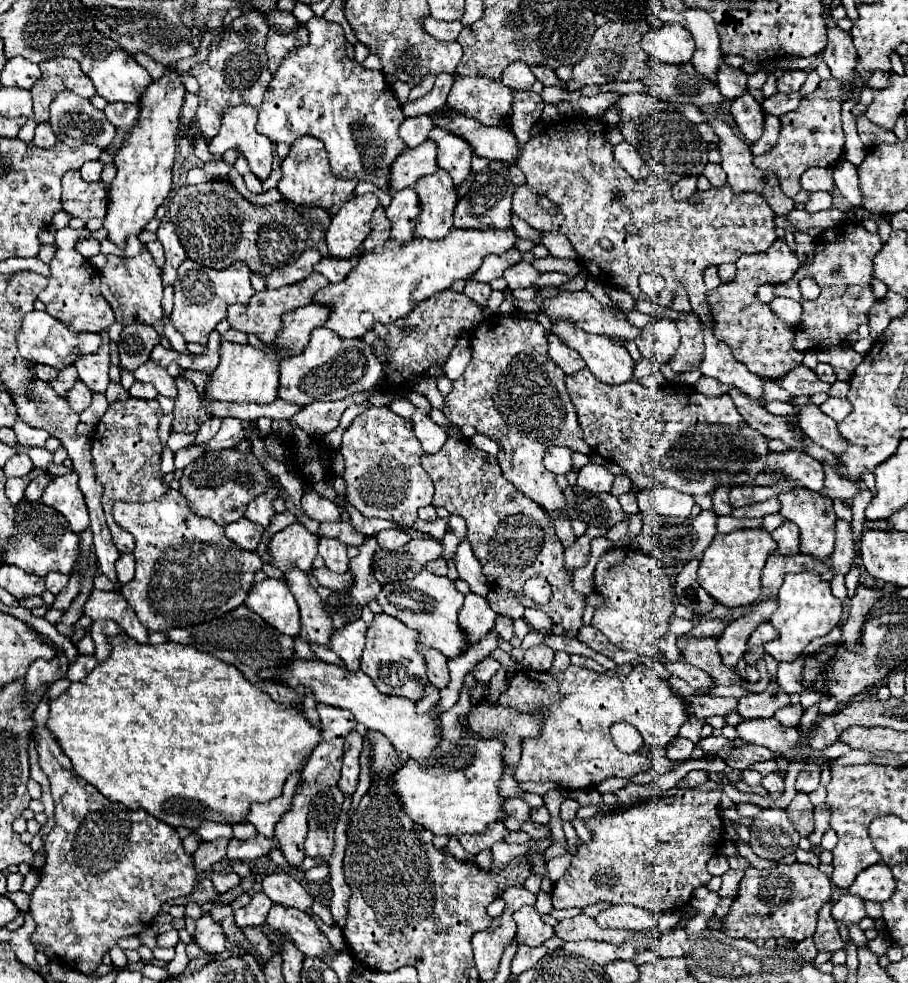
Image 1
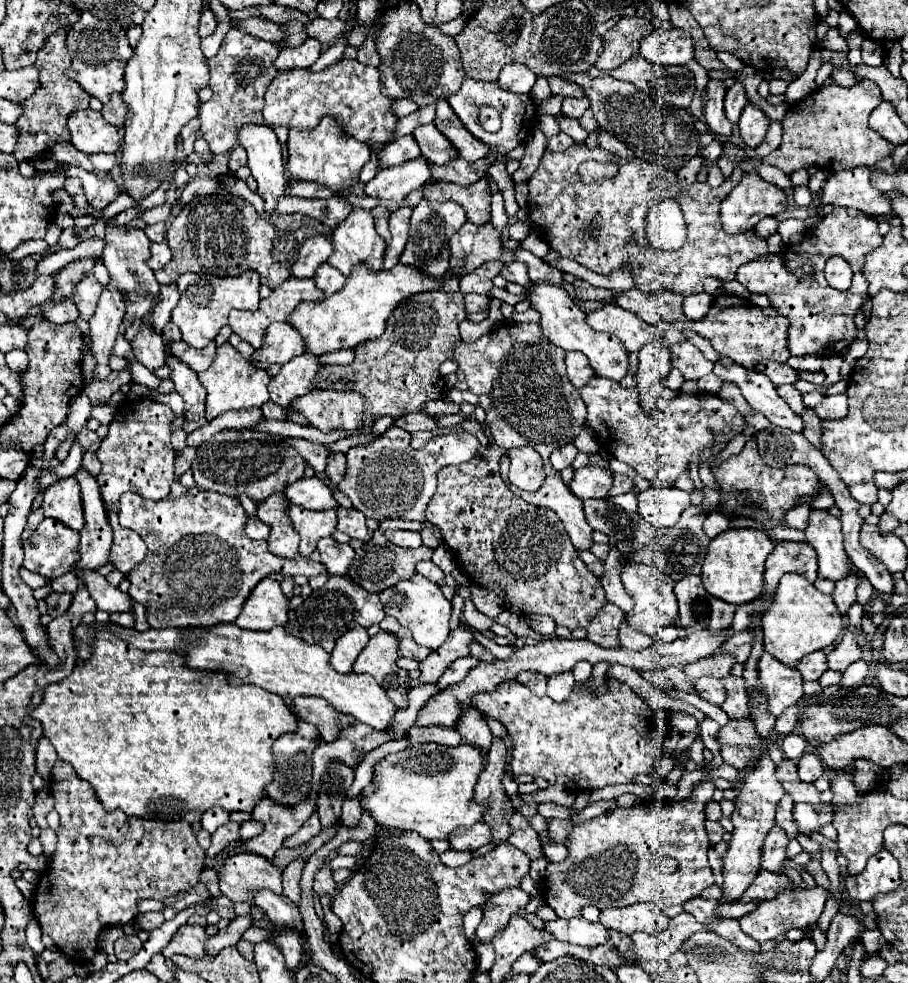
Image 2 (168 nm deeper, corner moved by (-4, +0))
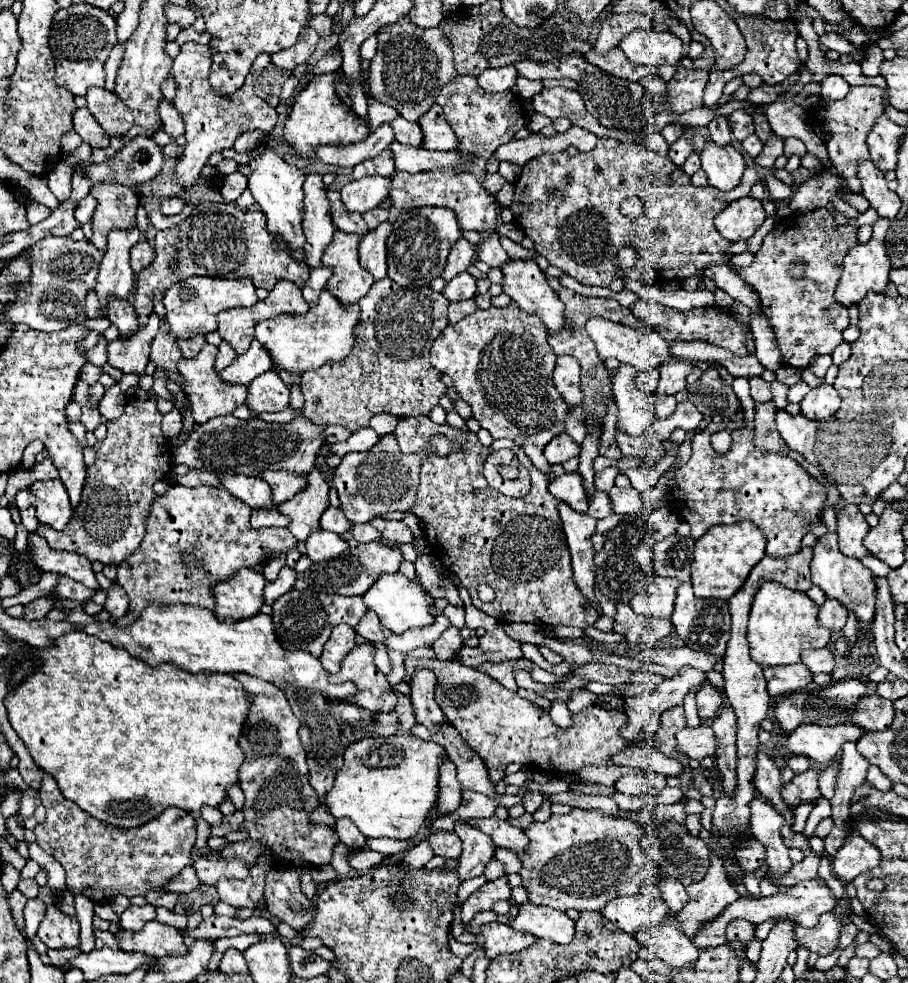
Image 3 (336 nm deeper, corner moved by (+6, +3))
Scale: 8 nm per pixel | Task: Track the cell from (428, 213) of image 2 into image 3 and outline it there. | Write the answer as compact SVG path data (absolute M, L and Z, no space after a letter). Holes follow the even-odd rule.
M418 207L402 213L394 221L394 231L392 235L388 235L388 241L386 241L388 277L402 287L430 285L444 271L448 253L460 237L462 237L460 225L456 221L456 215L452 215L450 209Z

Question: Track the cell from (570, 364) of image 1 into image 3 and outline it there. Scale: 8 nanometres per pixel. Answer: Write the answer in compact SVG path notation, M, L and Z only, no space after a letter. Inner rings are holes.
M558 357L556 369L552 373L554 387L566 401L570 409L574 409L582 401L582 391L580 391L580 365L574 357Z

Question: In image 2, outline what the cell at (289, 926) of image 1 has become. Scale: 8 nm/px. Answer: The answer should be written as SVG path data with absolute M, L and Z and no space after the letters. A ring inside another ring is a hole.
M270 890L258 892L254 896L254 904L260 906L264 910L264 914L268 914L268 920L278 926L278 928L296 928L298 932L304 932L304 924L298 912L298 906L286 898L286 896L278 896Z

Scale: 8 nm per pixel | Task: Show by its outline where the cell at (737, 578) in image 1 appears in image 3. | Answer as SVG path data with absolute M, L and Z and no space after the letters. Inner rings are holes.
M750 521L734 525L714 525L694 545L692 559L692 587L694 595L702 599L730 599L746 581L752 567L764 559L766 539Z

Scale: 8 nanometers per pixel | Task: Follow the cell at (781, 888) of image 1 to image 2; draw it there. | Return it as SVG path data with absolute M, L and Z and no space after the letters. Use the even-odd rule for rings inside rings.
M788 880L786 888L780 888L778 896L772 900L762 900L756 910L752 910L750 914L742 916L740 928L742 932L746 932L750 938L754 938L756 942L764 942L764 940L772 940L776 936L784 936L788 930L810 930L810 926L820 918L824 904L828 900L828 890L822 886L806 886L804 882L796 884L794 880Z

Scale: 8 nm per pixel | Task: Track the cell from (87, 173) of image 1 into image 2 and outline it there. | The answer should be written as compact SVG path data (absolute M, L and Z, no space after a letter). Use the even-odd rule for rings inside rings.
M68 166L66 174L80 178L88 202L98 210L104 210L120 194L120 190L112 178L102 178L94 172L86 172L84 168L74 168L74 166Z

